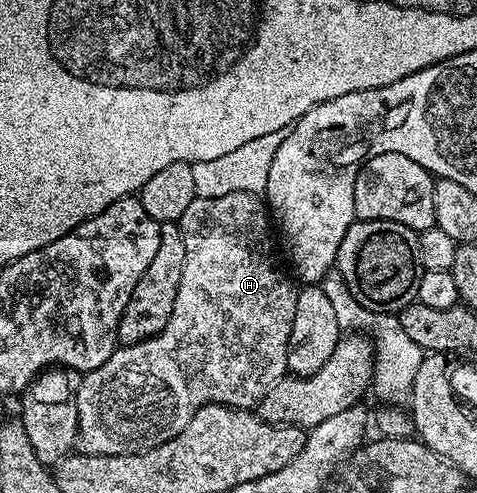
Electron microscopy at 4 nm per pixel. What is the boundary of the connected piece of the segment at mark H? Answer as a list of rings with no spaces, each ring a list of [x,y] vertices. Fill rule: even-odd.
[[[226,193],[226,197],[210,197],[209,199],[198,197],[194,201],[190,201],[186,213],[182,213],[178,222],[182,237],[186,241],[186,265],[182,265],[182,281],[178,281],[178,297],[174,297],[174,309],[170,321],[166,321],[164,328],[146,341],[117,346],[115,353],[105,363],[98,365],[98,369],[87,372],[81,378],[76,394],[76,400],[78,401],[76,442],[79,454],[133,455],[139,451],[149,451],[166,441],[170,441],[170,437],[178,437],[178,433],[182,433],[182,429],[186,429],[186,425],[190,425],[194,413],[198,413],[198,409],[202,409],[206,405],[220,403],[223,407],[255,408],[261,397],[277,381],[289,374],[288,344],[290,343],[290,329],[294,325],[294,309],[296,308],[298,287],[290,278],[289,272],[285,268],[284,272],[276,264],[276,255],[272,252],[274,231],[270,226],[270,215],[265,204],[257,196],[250,193]]]

